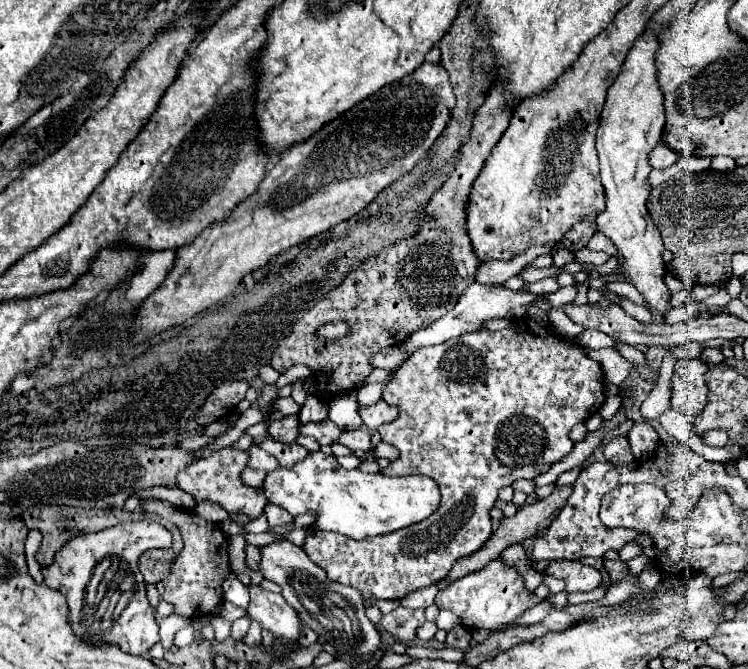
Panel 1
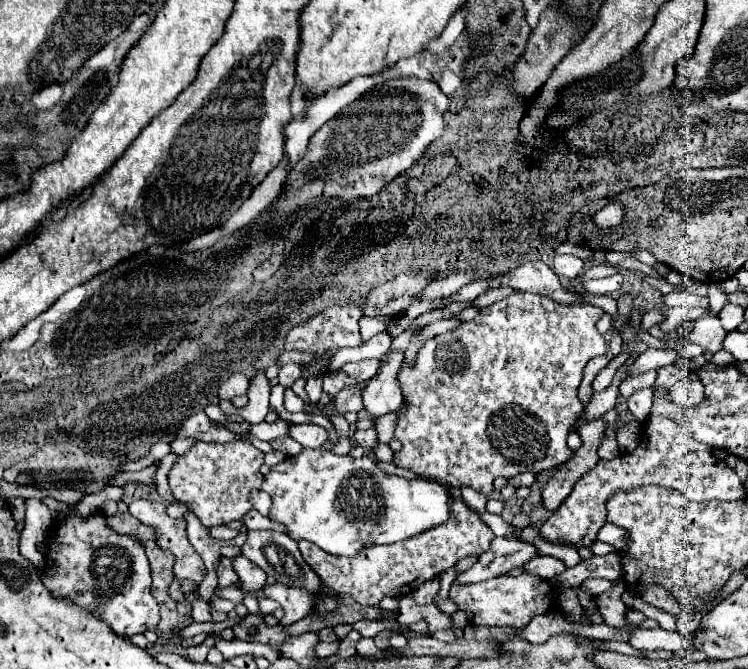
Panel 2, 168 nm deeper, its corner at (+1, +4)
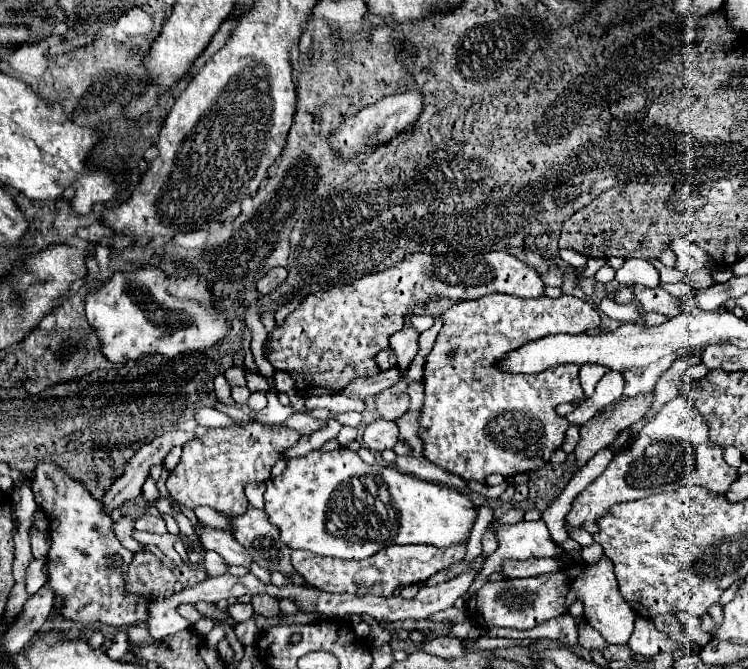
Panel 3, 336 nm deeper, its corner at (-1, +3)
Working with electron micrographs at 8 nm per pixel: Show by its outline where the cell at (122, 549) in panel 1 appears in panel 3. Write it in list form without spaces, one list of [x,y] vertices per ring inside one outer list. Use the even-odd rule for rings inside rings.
[[[42,463],[32,477],[32,491],[38,507],[50,519],[48,587],[62,599],[60,615],[82,625],[126,629],[148,619],[148,597],[126,593],[126,575],[134,553],[120,545],[112,531],[112,517],[104,511],[80,481],[64,475],[54,463]],[[60,521],[60,527],[58,527]]]

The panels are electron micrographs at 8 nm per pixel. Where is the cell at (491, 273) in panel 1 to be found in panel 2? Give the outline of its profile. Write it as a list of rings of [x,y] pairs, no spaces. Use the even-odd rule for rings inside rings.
[[[458,272],[458,274],[450,274],[446,278],[436,278],[432,280],[424,290],[420,290],[416,294],[418,300],[428,302],[428,300],[436,300],[436,298],[446,298],[450,294],[454,294],[460,286],[474,282],[474,274],[472,272]]]

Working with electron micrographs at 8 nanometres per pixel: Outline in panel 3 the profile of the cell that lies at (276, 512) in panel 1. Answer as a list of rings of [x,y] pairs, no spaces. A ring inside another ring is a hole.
[[[250,483],[250,485],[246,485],[246,497],[248,497],[252,507],[264,509],[264,499],[262,499],[264,489],[266,489],[264,483]]]

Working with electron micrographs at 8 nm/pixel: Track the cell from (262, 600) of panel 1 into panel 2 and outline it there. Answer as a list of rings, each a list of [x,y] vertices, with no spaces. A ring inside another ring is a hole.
[[[244,554],[234,558],[234,572],[240,576],[240,582],[244,584],[244,590],[248,592],[260,592],[260,584],[266,582],[266,572],[252,564]]]

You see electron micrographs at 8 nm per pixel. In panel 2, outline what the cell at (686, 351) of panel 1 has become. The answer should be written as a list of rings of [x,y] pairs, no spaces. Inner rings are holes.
[[[650,348],[650,350],[642,352],[634,360],[634,363],[630,366],[630,374],[626,378],[634,378],[640,372],[648,372],[648,370],[654,370],[654,368],[660,368],[660,366],[674,364],[676,358],[678,358],[678,352],[676,350],[666,352],[666,350],[654,350],[654,348]]]

